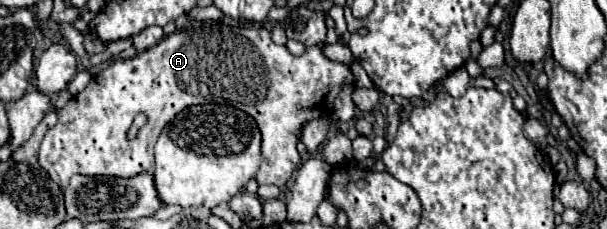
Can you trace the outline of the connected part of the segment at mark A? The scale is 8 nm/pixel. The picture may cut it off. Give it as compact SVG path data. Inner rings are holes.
M213 21L213 23L203 23L203 25L199 25L199 27L191 27L191 29L183 29L183 31L177 31L177 33L173 33L173 35L167 35L167 37L163 37L157 45L153 45L151 49L139 53L137 57L125 59L125 61L115 61L115 63L107 65L105 69L101 69L99 73L95 73L93 79L87 83L87 87L85 87L79 95L75 95L63 109L57 111L59 123L57 123L55 127L51 127L51 129L45 133L43 141L41 141L39 165L49 173L49 177L51 177L55 183L59 183L59 187L67 187L71 175L75 175L75 173L79 173L79 175L91 175L91 177L93 177L93 175L105 175L105 177L125 177L125 179L135 177L135 175L141 175L141 173L147 173L147 171L153 169L153 163L155 163L155 161L153 161L153 145L155 145L155 141L157 141L157 137L159 137L159 131L161 131L177 113L181 113L185 107L191 107L191 105L219 103L219 99L223 99L225 103L231 103L231 105L239 107L241 111L245 111L247 115L251 115L251 117L255 119L259 131L261 131L261 155L263 155L263 161L261 161L261 169L257 171L257 177L255 177L257 183L259 183L259 185L269 185L269 183L271 183L271 185L283 187L283 185L289 181L291 171L299 167L297 141L299 141L299 133L301 133L301 129L303 129L303 119L305 119L305 117L307 117L307 119L315 119L315 117L323 117L323 115L327 115L327 117L333 115L333 109L335 109L333 103L335 103L337 95L341 93L343 85L351 85L351 87L353 87L353 83L355 83L349 65L327 59L325 53L323 53L323 47L325 47L325 43L323 43L323 45L315 45L315 47L307 47L305 53L297 57L297 55L291 55L291 51L287 51L285 45L273 43L271 33L269 33L265 27L233 27L233 25L219 23L219 21L217 21L217 23L215 23L215 21ZM137 113L145 113L145 115L147 115L147 125L139 129L139 133L137 133L137 137L135 137L133 141L127 141L127 139L125 139L125 133L127 133L127 129L133 125L133 119L135 119Z

